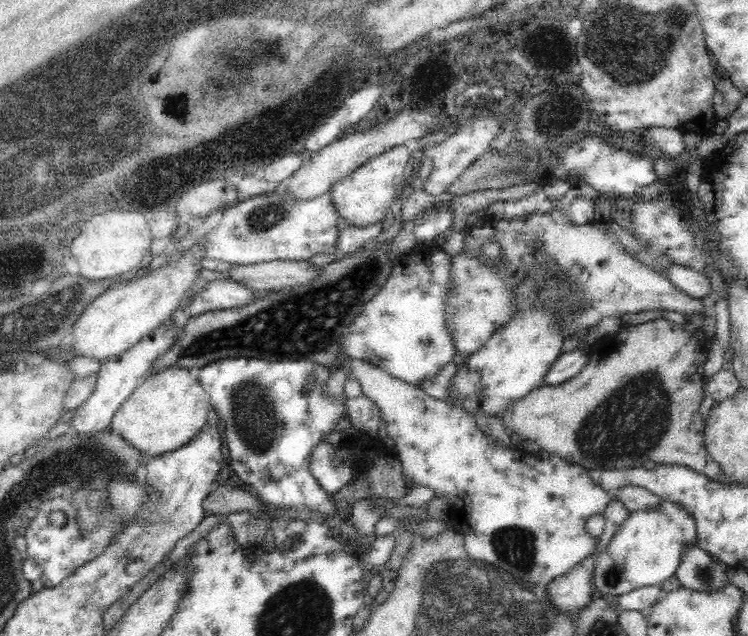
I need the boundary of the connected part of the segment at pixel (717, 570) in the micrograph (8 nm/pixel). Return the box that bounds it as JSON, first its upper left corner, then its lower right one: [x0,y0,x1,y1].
[674,542,732,594]

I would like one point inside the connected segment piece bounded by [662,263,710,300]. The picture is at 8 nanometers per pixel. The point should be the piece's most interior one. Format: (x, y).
(696, 285)

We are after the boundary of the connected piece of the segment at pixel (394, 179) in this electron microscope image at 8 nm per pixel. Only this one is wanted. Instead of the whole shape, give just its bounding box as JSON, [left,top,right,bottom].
[328,144,411,228]

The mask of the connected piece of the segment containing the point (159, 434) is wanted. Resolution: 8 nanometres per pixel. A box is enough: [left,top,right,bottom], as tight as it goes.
[110,367,210,456]

